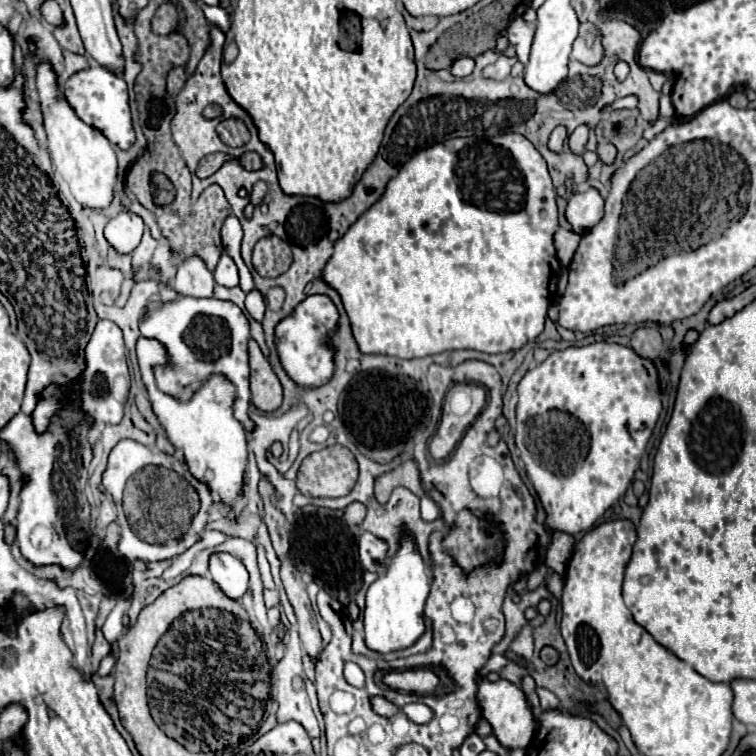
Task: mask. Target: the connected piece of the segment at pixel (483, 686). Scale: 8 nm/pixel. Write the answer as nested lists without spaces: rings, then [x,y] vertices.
[[[483,679],[479,683],[479,689],[477,689],[477,701],[479,701],[479,707],[481,707],[481,713],[483,717],[491,723],[493,727],[493,735],[497,737],[497,741],[505,747],[505,749],[519,749],[519,747],[527,747],[531,743],[531,737],[537,729],[537,721],[535,721],[535,715],[533,711],[529,709],[527,705],[527,699],[525,699],[525,693],[509,683],[507,679],[499,679],[495,683]]]

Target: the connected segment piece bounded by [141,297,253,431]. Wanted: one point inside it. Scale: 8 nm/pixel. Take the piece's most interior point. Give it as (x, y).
(203, 337)

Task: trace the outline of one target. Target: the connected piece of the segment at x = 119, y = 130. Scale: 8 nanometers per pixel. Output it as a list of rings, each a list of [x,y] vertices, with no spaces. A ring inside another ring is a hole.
[[[93,65],[87,69],[87,73],[75,75],[75,91],[77,91],[75,111],[79,111],[79,119],[91,127],[97,127],[117,149],[127,151],[135,143],[135,131],[131,125],[131,111],[129,111],[129,97],[127,97],[127,83],[119,75]]]

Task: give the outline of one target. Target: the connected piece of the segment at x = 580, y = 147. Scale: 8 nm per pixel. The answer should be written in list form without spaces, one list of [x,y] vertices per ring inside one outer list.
[[[581,125],[579,129],[575,129],[575,131],[569,135],[569,149],[571,149],[575,155],[583,155],[585,143],[587,143],[587,135],[589,135],[589,129],[587,129],[585,125]]]

